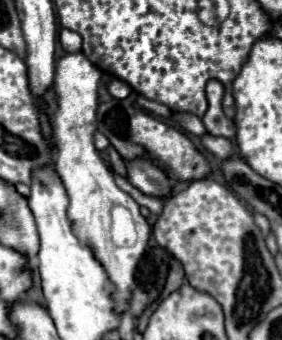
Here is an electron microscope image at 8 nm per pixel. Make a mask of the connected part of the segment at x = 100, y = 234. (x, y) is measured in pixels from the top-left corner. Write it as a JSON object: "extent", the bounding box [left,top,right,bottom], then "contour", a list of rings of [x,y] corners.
{"extent":[54,52,151,312],"contour":[[[82,52],[66,54],[54,76],[58,94],[58,110],[54,114],[56,136],[56,172],[68,192],[70,208],[68,216],[74,224],[74,234],[88,244],[96,258],[104,264],[110,280],[116,286],[116,312],[124,312],[130,298],[130,286],[134,284],[137,265],[149,248],[151,226],[140,214],[136,200],[120,190],[114,182],[110,168],[104,164],[100,152],[94,146],[96,110],[98,110],[98,84],[102,70],[94,66]]]}

